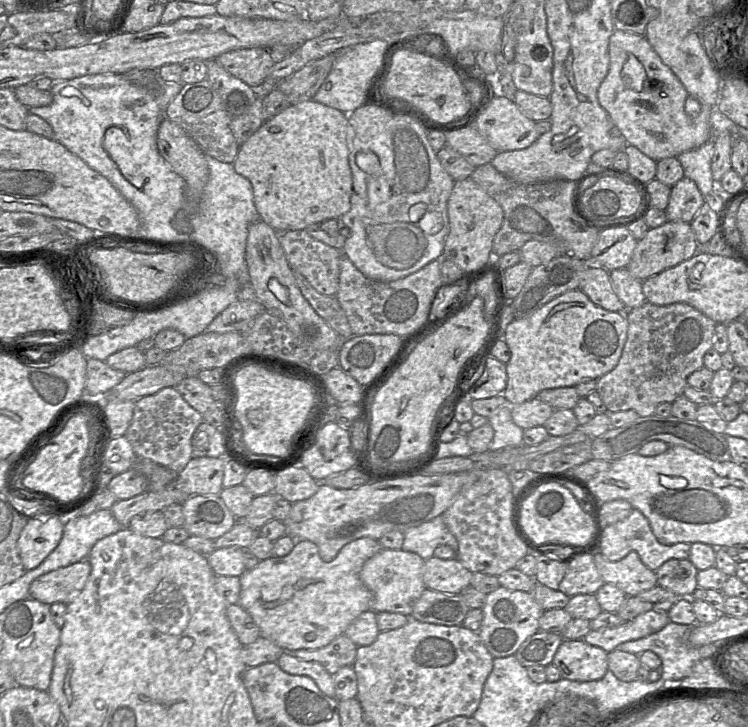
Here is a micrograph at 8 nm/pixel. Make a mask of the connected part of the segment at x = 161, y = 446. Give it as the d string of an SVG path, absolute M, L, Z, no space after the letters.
M166 387L135 401L131 423L125 433L138 458L151 460L179 474L192 459L191 438L203 416L175 389Z

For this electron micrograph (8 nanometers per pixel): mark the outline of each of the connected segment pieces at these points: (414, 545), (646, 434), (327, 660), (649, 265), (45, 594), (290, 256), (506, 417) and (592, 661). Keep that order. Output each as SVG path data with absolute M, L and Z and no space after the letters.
M442 515L419 526L408 528L403 534L402 550L414 552L424 560L432 557L439 545L448 545L456 553L458 550L458 542L444 523Z
M655 414L646 417L638 416L632 423L619 428L610 428L601 436L591 439L592 459L614 462L629 454L637 454L642 446L654 440L663 441L669 446L684 446L716 462L732 460L724 433L707 428L696 419L684 420L673 415L661 417Z
M342 634L323 648L301 649L289 653L299 660L320 663L328 673L334 675L344 666L353 667L357 648L358 646L354 642Z
M667 221L663 225L650 228L646 235L638 240L627 269L631 275L644 281L668 268L693 257L699 251L691 224L687 222Z
M87 559L58 568L36 578L30 585L29 598L44 604L67 603L81 591L91 572Z
M305 229L279 232L279 240L288 264L294 272L304 276L319 293L336 296L339 288L341 250L314 239Z
M509 404L497 408L488 418L488 423L494 429L494 437L488 447L489 451L524 445L524 430L514 423Z
M563 639L552 663L563 679L596 681L602 679L608 671L607 655L606 651L587 644L583 639Z

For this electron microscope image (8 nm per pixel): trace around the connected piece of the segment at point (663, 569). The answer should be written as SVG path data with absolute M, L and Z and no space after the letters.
M670 559L655 571L657 585L680 598L691 598L698 587L698 571L689 559Z

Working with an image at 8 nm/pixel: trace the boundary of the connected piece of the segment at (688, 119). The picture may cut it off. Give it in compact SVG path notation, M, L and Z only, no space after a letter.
M614 30L609 39L609 57L609 71L598 89L597 97L628 145L636 147L647 157L660 161L668 157L678 157L712 138L710 116L713 108L702 98L687 92L644 35Z

